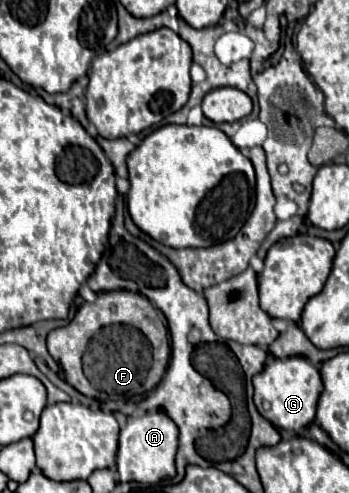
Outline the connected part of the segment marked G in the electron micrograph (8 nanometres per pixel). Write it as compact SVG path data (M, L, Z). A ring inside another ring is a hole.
M306 357L272 359L258 375L252 377L254 405L258 413L268 419L274 427L298 431L312 423L316 415L316 403L322 393L322 379L318 369Z

